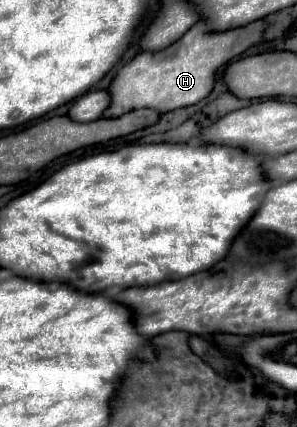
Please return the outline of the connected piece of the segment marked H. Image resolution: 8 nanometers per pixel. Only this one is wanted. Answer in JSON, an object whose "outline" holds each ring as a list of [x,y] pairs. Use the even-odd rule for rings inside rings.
{"outline":[[[199,21],[197,25],[193,25],[193,29],[189,29],[189,33],[185,33],[185,37],[181,37],[181,41],[175,41],[161,51],[139,53],[133,61],[121,67],[117,77],[113,79],[109,87],[111,105],[103,117],[119,117],[143,107],[165,113],[199,103],[213,91],[217,71],[241,53],[245,53],[249,47],[259,43],[265,29],[265,21],[255,21],[247,27],[231,31],[207,31],[205,21]]]}

